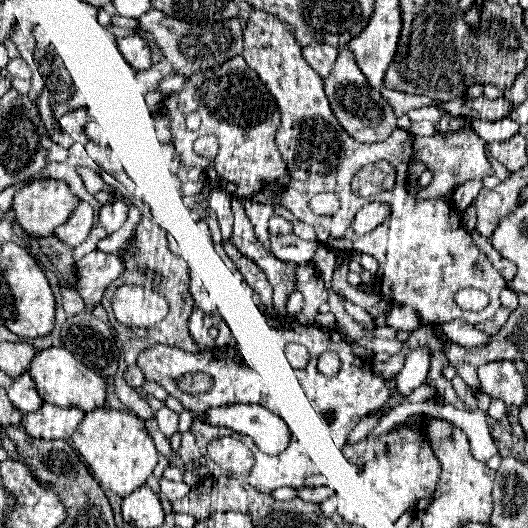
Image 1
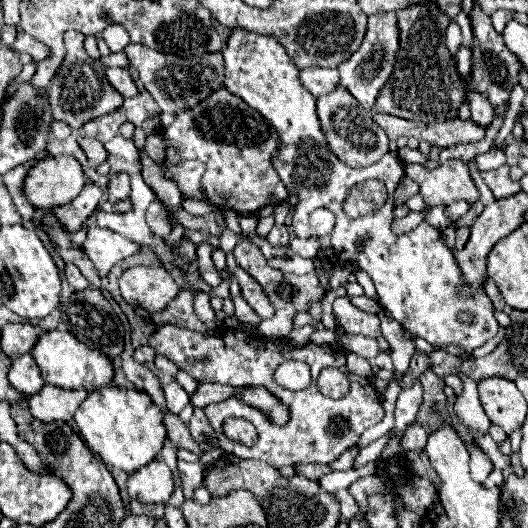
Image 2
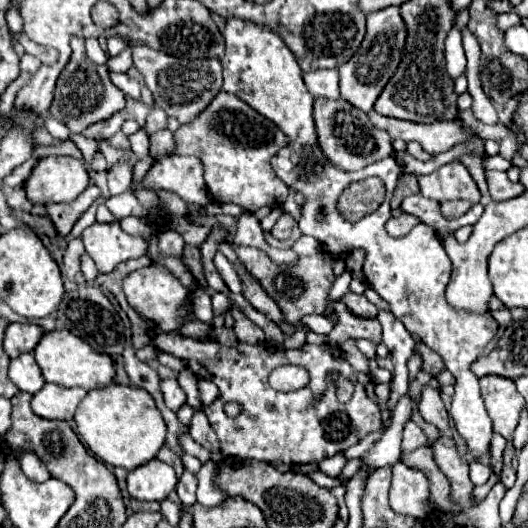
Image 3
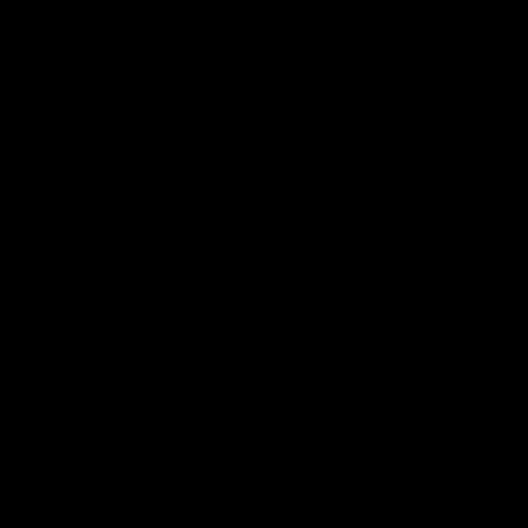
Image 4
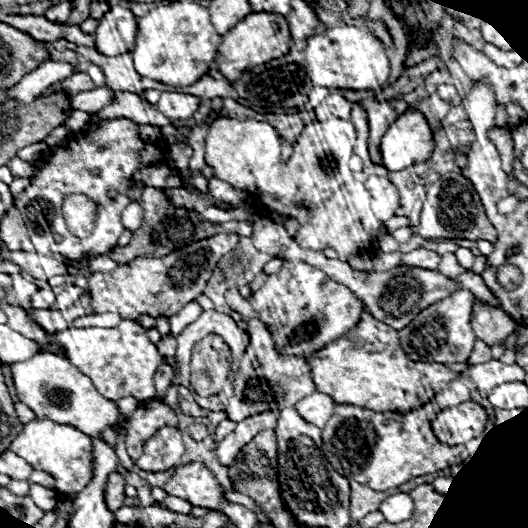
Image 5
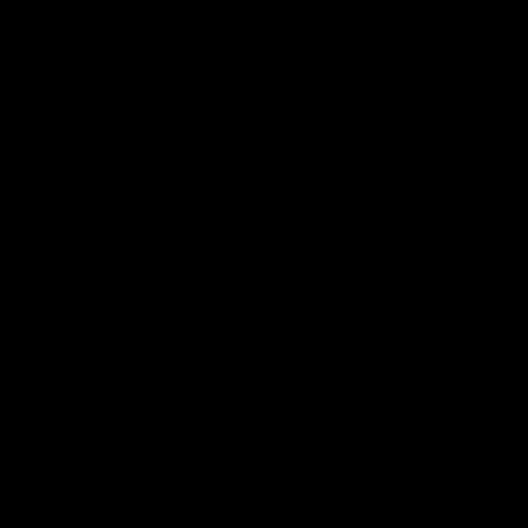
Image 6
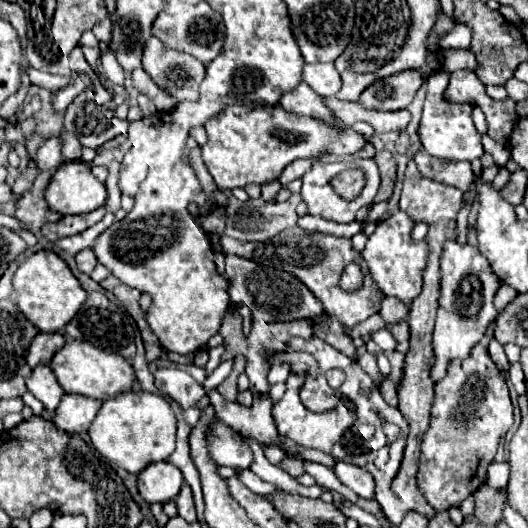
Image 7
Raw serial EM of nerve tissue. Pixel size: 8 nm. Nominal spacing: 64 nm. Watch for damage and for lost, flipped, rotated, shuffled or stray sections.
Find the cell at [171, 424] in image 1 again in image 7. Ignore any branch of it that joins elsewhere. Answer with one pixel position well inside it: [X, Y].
[183, 389]

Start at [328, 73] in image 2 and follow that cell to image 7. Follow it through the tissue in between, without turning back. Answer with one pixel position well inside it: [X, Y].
[324, 78]

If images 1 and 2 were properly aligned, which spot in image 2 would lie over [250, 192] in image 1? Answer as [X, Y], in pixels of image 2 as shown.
[248, 210]

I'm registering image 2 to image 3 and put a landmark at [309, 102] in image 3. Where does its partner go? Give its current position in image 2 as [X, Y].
[309, 102]

